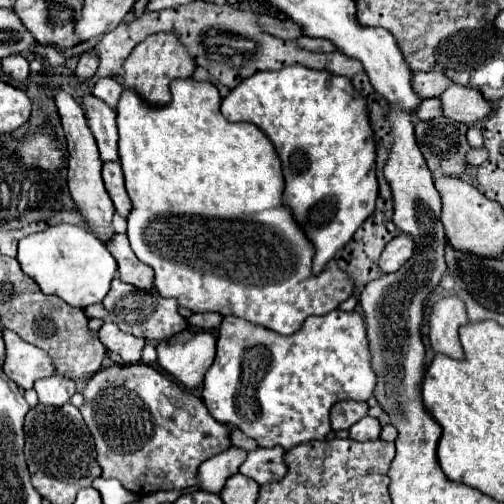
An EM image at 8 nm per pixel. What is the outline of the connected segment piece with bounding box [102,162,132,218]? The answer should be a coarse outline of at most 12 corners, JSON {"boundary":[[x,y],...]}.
{"boundary":[[106,162],[102,178],[120,216],[128,216],[132,202],[124,188],[118,162]]}

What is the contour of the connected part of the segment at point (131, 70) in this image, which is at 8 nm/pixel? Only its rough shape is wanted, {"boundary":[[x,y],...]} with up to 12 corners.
{"boundary":[[152,34],[126,58],[122,86],[148,106],[196,64],[172,34]]}

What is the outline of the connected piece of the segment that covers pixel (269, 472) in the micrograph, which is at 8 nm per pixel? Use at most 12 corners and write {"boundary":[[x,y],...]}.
{"boundary":[[284,448],[248,452],[240,474],[260,486],[286,476]]}

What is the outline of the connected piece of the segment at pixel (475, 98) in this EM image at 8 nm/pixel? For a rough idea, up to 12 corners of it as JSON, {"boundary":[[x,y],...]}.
{"boundary":[[452,84],[440,96],[444,116],[464,124],[492,112],[478,88]]}

